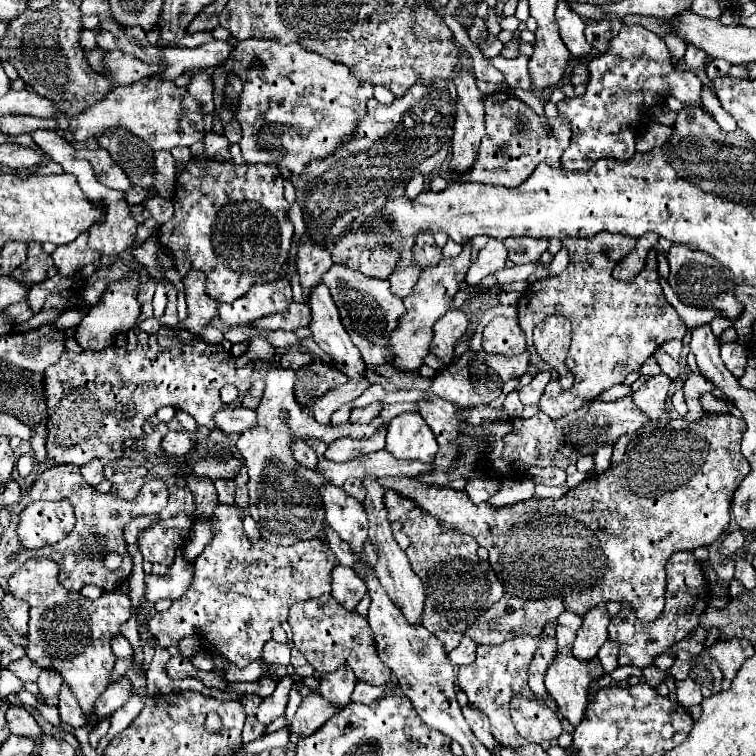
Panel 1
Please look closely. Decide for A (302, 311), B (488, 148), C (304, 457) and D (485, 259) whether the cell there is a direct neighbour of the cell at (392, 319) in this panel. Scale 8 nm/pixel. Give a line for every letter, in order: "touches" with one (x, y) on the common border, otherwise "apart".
A: apart
B: apart
C: apart
D: apart

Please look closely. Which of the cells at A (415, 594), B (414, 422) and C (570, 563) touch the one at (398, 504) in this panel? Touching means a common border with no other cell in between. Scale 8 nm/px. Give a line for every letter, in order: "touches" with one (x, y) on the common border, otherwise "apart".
A: touches (385, 507)
B: apart
C: touches (401, 495)

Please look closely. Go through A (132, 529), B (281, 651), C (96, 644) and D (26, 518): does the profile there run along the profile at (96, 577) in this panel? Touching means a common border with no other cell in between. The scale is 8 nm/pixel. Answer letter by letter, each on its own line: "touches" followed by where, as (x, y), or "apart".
A: touches (127, 523)
B: apart
C: touches (58, 574)
D: touches (72, 511)

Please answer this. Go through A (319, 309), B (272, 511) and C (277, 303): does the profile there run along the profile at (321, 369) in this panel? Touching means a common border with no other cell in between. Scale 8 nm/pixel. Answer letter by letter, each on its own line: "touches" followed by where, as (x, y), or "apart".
A: touches (341, 372)
B: touches (293, 393)
C: apart

